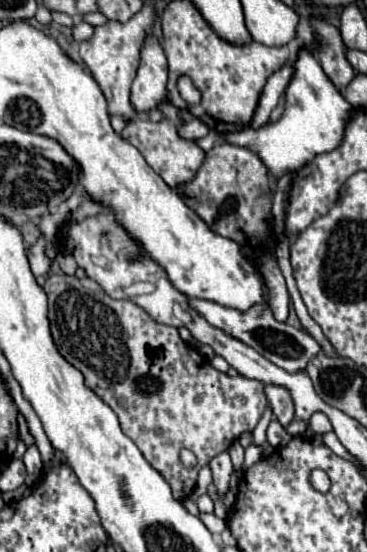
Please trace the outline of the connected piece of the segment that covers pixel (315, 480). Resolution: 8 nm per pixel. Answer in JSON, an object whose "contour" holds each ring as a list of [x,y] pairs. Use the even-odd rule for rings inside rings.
{"contour":[[[313,470],[310,476],[310,482],[316,490],[322,493],[326,493],[329,491],[330,480],[323,470]]]}

